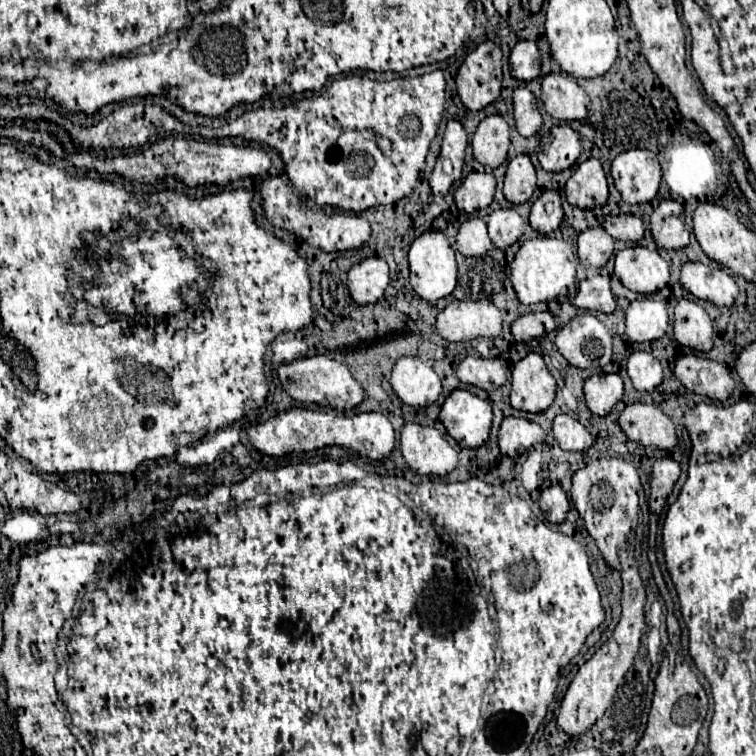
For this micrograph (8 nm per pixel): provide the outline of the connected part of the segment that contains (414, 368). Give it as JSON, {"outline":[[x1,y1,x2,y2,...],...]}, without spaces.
{"outline":[[412,356,396,360,390,384,396,396,412,408,424,408,428,404,434,404,442,392,440,378,432,370,432,366]]}

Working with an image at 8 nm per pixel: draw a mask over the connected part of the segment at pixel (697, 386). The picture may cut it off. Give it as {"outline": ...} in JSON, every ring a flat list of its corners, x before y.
{"outline":[[680,356,676,360,676,366,674,366,674,376,694,394,702,394,702,396,708,396,710,400,728,400,728,396,732,394,734,390,734,378,732,374,728,372,728,368,716,360,708,360,708,358,698,358,698,356]]}

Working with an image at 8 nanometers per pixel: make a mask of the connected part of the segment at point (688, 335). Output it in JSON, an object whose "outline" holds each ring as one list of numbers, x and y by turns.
{"outline":[[682,298,674,308,674,338,688,348,708,352,712,348,712,320,706,314,706,310,692,302]]}

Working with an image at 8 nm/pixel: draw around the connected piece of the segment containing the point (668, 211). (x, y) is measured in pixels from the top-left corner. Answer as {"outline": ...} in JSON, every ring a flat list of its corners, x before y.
{"outline":[[664,200,650,216,650,230,658,248,678,250,688,244,690,232,684,224,684,208,676,200]]}

